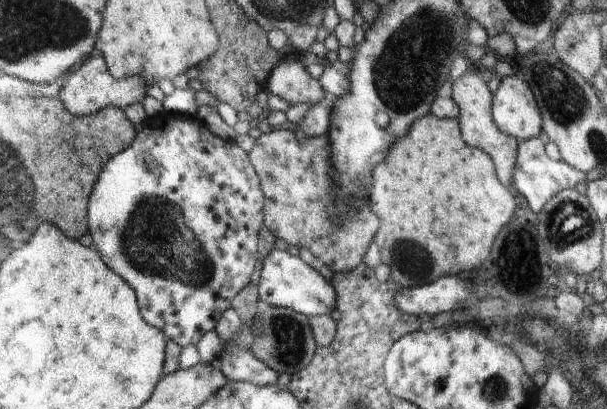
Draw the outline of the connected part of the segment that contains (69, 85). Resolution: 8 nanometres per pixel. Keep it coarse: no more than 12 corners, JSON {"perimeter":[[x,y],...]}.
{"perimeter":[[91,56],[63,80],[58,99],[70,113],[142,103],[139,76],[115,80]]}

